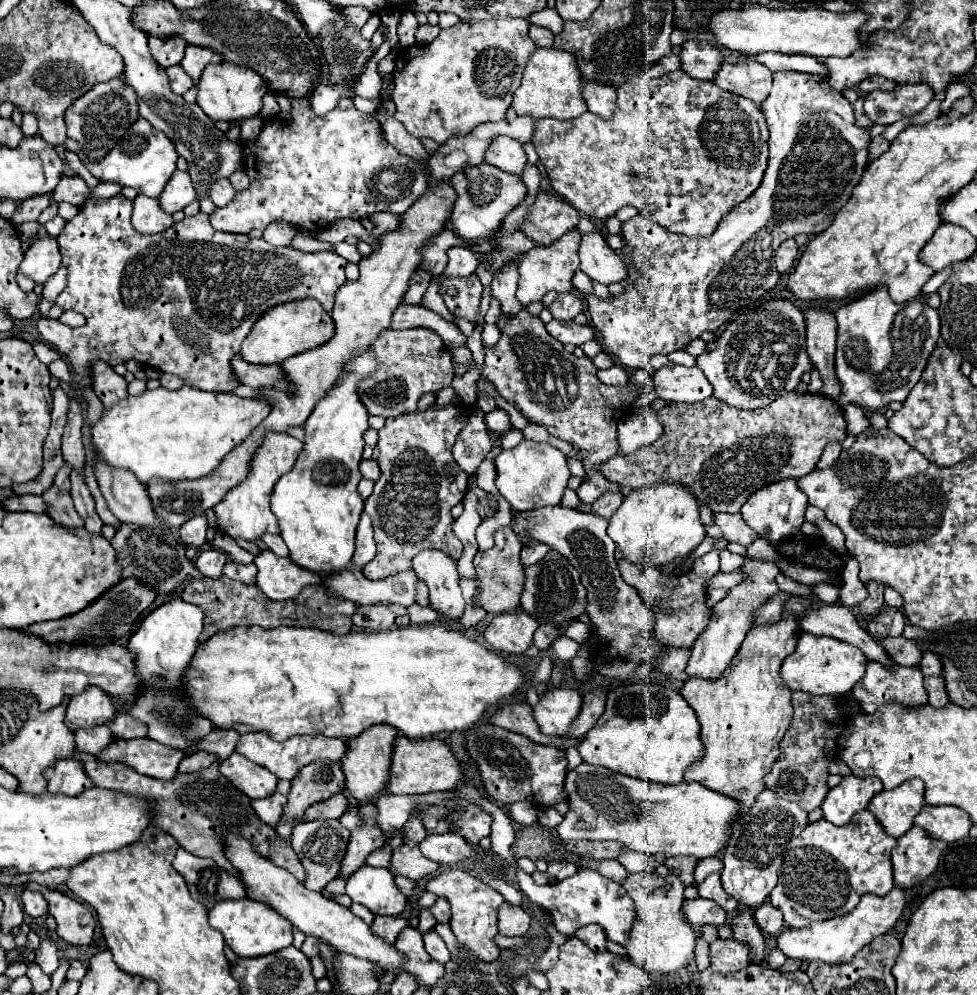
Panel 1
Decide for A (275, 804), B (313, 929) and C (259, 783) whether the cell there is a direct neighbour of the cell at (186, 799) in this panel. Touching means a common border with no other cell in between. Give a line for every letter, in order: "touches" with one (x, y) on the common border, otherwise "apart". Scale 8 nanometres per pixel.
A: touches (259, 816)
B: touches (254, 850)
C: touches (232, 783)

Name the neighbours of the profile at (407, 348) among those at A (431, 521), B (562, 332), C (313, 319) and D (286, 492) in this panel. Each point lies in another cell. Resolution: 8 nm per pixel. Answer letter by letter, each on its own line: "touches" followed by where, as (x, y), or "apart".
A: touches (400, 415)
B: apart
C: apart
D: touches (367, 378)

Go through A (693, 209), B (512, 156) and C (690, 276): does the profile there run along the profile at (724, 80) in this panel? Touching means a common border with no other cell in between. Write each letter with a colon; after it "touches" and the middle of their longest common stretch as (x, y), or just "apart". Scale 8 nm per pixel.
A: touches (736, 93)
B: apart
C: touches (770, 90)

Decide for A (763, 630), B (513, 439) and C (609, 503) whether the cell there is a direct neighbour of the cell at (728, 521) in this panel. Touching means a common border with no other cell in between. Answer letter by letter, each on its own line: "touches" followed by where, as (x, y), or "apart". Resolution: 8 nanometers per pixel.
A: apart
B: apart
C: apart

